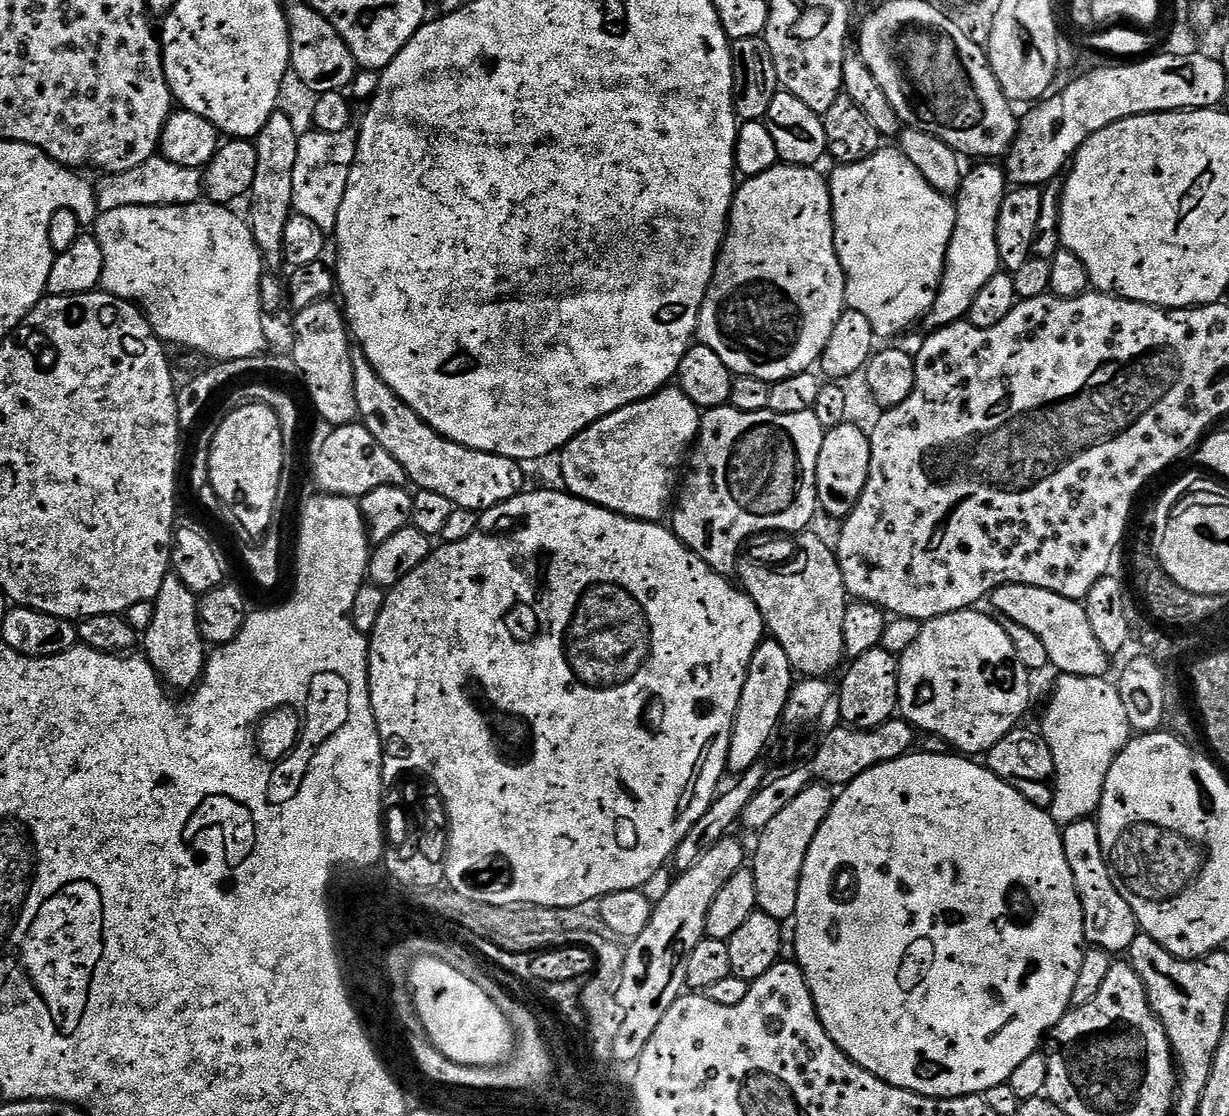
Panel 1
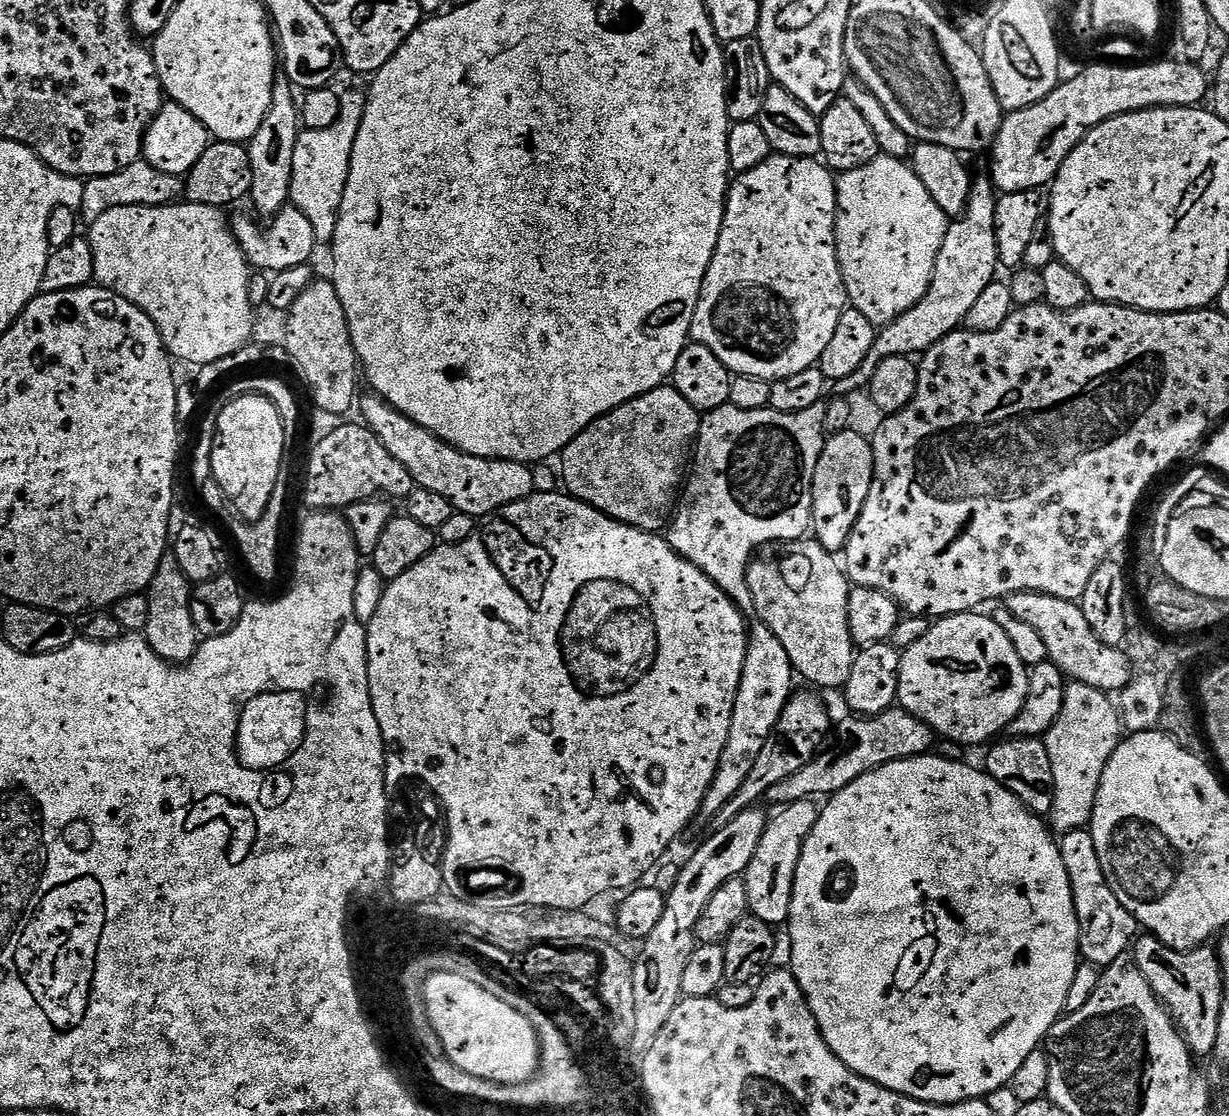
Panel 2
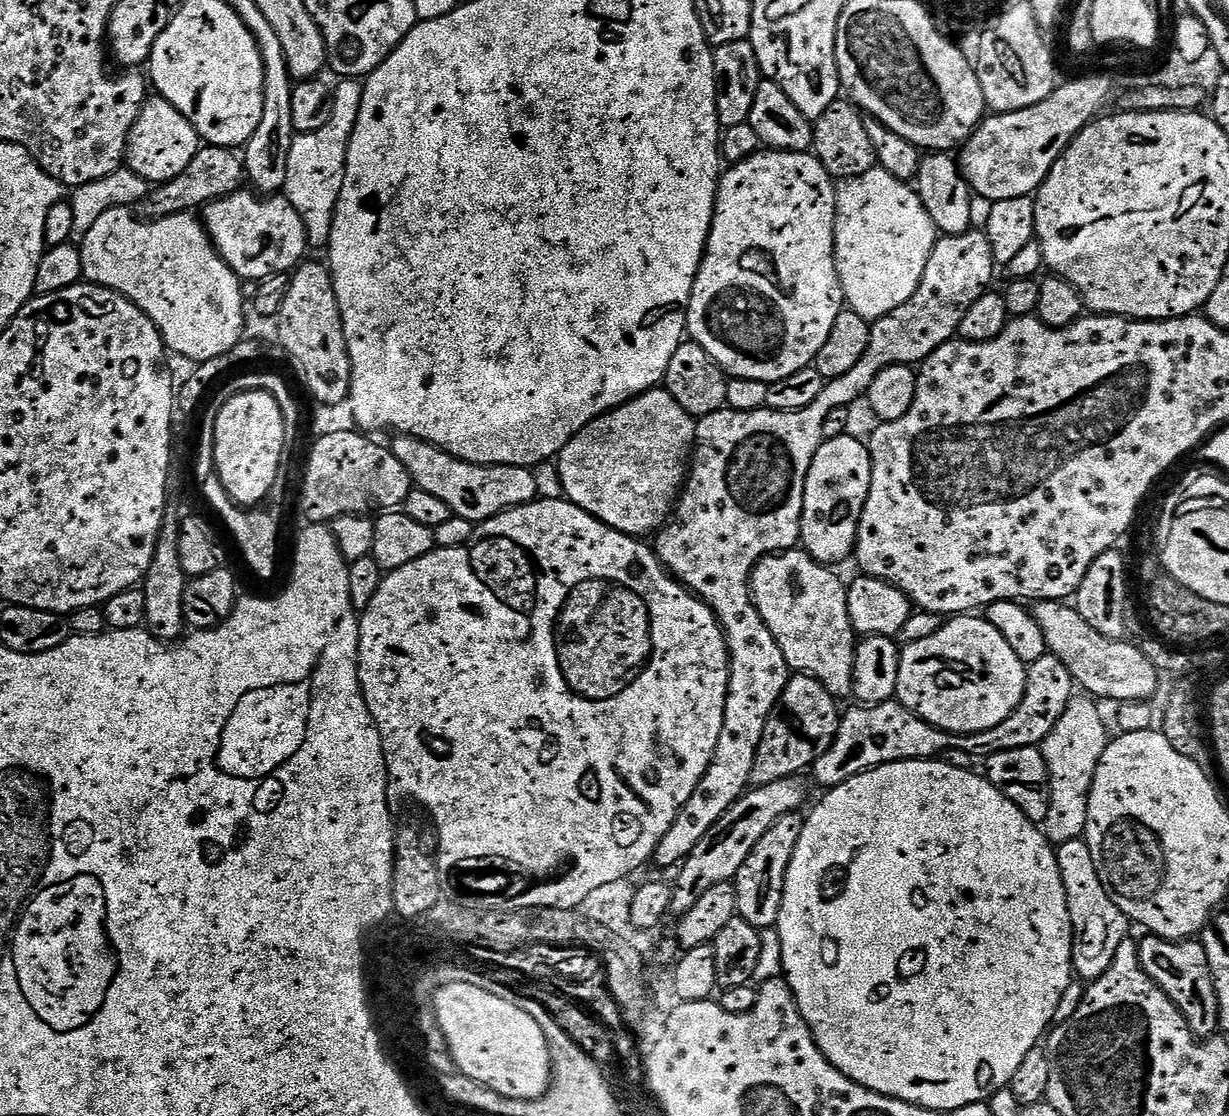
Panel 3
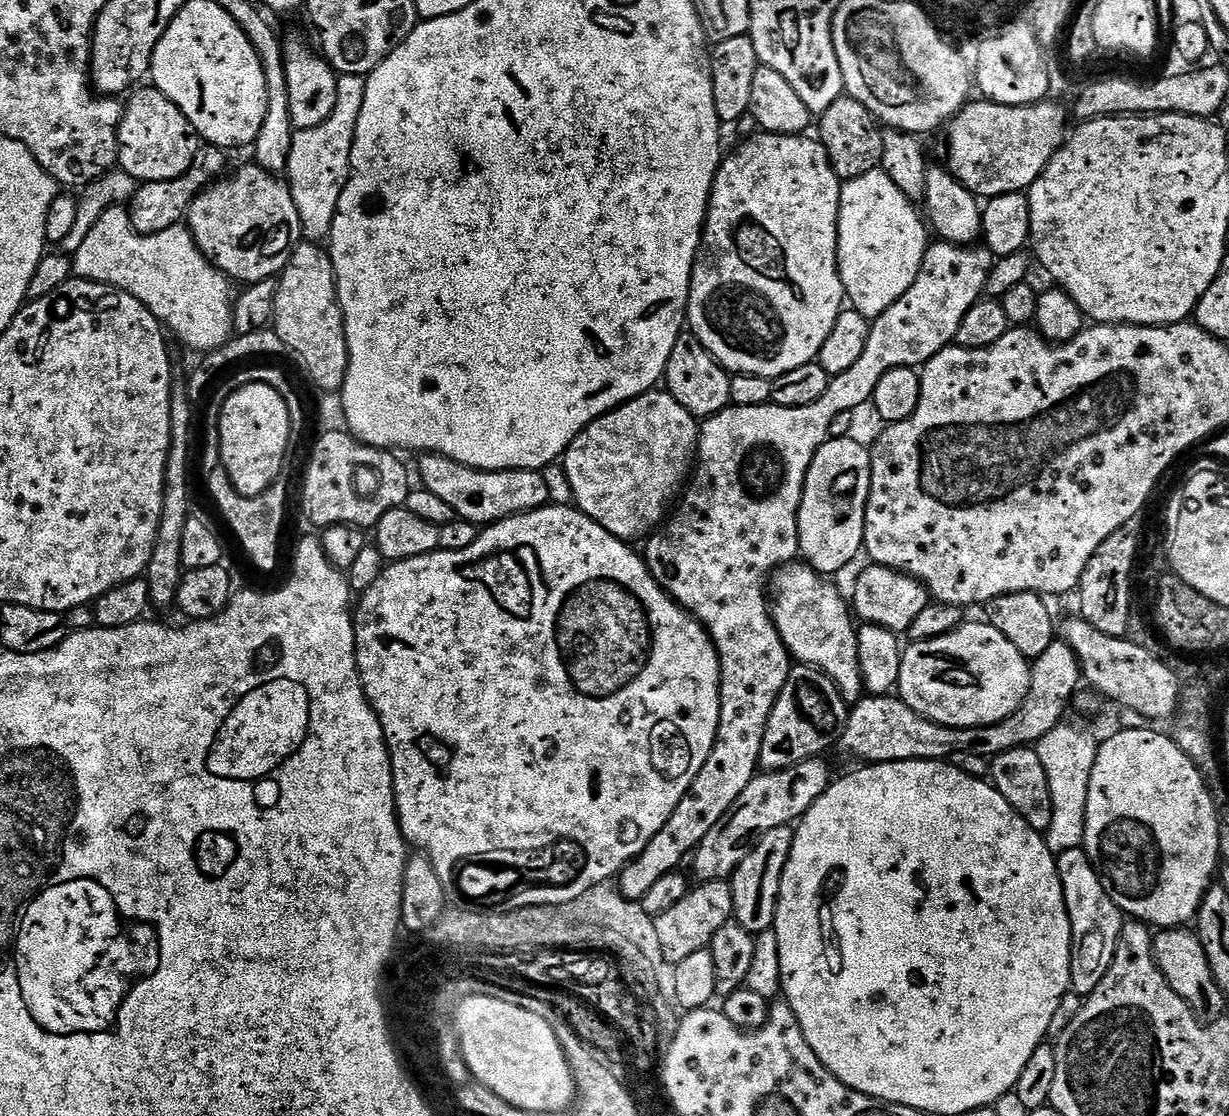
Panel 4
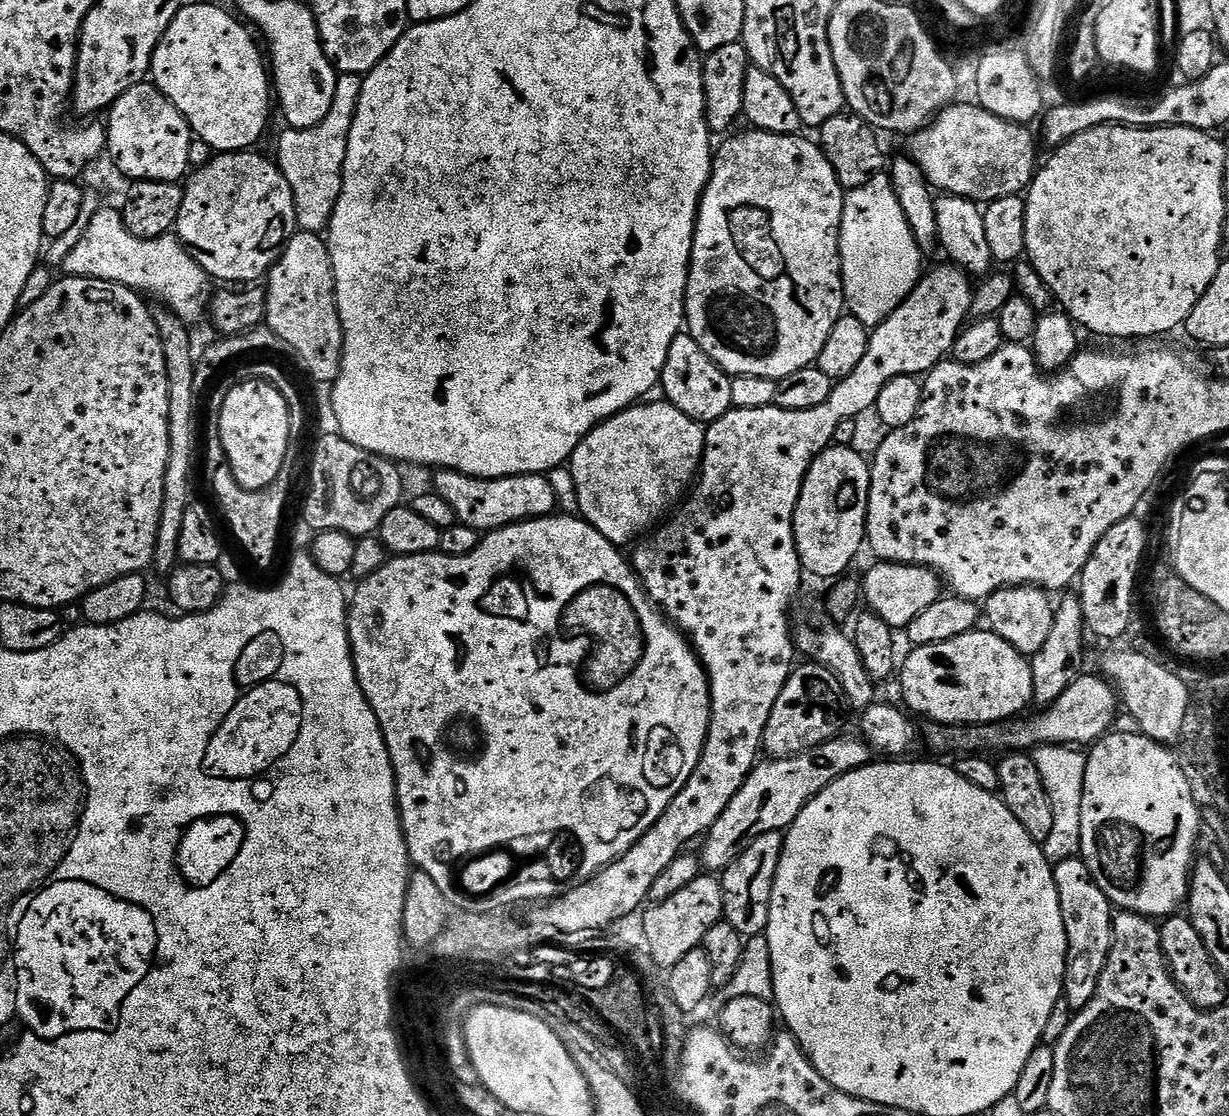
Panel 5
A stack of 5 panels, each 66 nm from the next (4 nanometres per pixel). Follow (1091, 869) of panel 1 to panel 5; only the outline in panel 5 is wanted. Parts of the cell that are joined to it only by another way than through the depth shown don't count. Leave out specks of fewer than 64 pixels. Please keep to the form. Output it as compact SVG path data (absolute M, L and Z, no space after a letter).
M1080 856L1058 862L1052 873L1054 886L1058 886L1058 902L1062 906L1062 922L1066 926L1068 943L1062 998L1073 1013L1078 1013L1088 1005L1090 998L1094 998L1094 990L1098 990L1098 978L1102 978L1112 945L1114 905L1106 898L1106 894L1102 894L1098 882L1094 882L1086 862Z

